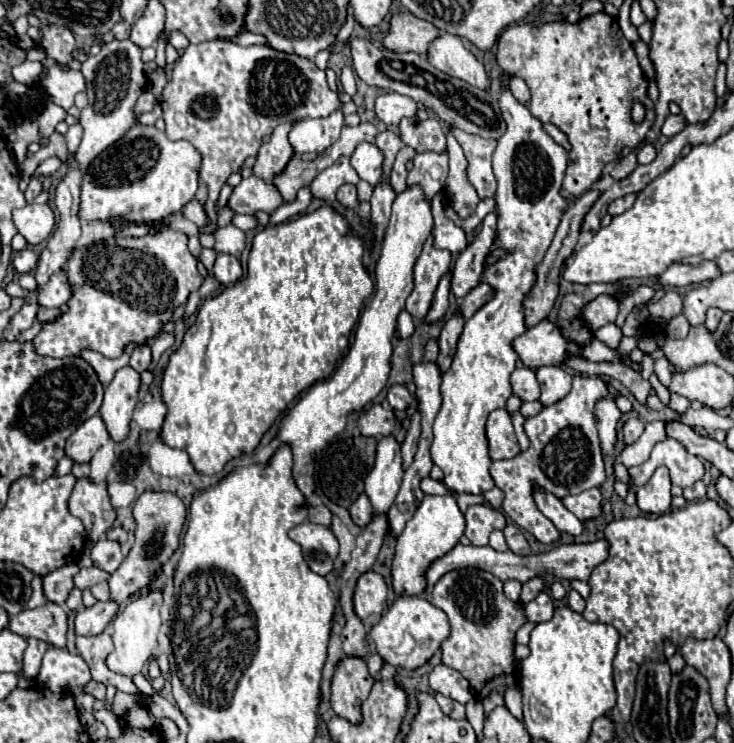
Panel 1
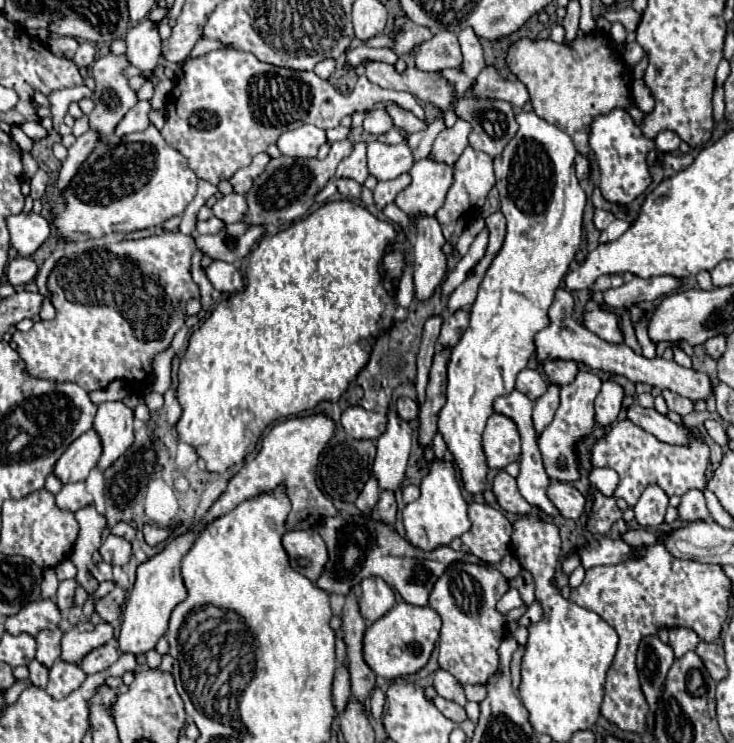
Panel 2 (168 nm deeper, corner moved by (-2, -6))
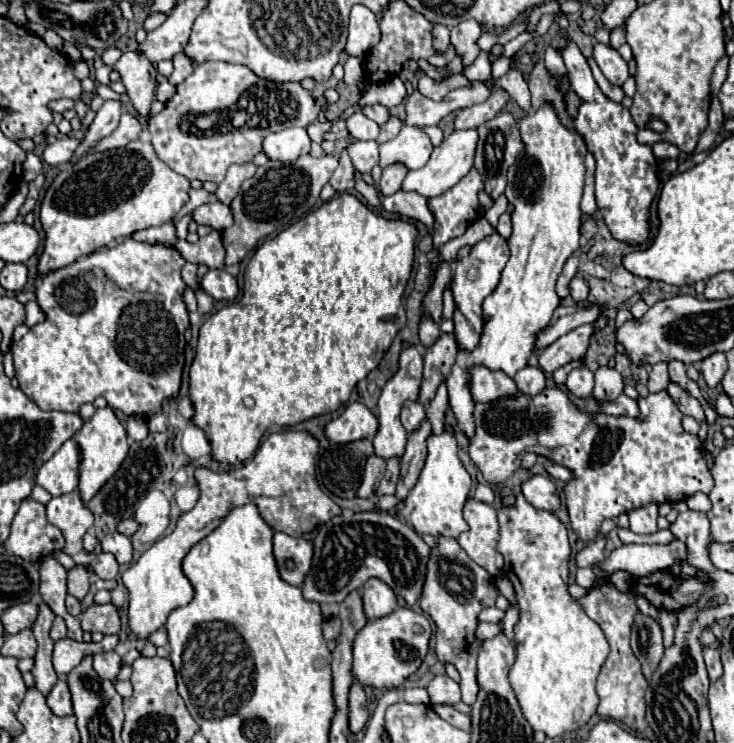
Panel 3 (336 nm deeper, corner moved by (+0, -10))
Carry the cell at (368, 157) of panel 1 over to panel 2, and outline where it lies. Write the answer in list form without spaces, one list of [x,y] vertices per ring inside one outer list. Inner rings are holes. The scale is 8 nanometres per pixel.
[[[378,140],[368,142],[368,168],[378,180],[392,180],[404,172],[410,172],[412,164],[414,154],[406,140],[394,146]]]

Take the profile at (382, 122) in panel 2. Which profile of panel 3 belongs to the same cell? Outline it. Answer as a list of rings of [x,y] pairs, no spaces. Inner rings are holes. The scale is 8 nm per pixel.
[[[362,112],[352,114],[346,120],[346,126],[354,140],[376,140],[378,132],[380,132],[380,126],[376,122],[372,122],[370,118],[366,118]]]

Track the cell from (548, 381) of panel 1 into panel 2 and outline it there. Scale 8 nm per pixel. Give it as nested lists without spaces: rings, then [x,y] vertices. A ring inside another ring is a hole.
[[[550,360],[544,364],[544,372],[550,382],[556,382],[558,386],[570,384],[578,372],[578,362],[574,360]]]

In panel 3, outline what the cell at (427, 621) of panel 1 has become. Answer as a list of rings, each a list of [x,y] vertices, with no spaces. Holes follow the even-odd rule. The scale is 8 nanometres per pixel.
[[[396,608],[392,614],[368,622],[354,640],[354,678],[372,688],[398,688],[420,668],[428,652],[430,636],[432,628],[428,618],[410,608]]]

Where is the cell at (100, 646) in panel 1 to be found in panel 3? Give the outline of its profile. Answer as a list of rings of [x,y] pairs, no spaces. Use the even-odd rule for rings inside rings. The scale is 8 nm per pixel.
[[[112,650],[112,652],[102,652],[94,656],[94,670],[98,672],[100,678],[106,680],[114,680],[116,674],[120,672],[120,656]]]

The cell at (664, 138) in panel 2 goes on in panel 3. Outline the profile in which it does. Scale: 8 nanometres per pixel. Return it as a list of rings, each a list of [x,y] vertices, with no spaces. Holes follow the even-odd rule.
[[[656,142],[652,148],[654,148],[654,156],[656,156],[658,160],[678,158],[678,154],[680,154],[680,150],[678,150],[676,146],[672,146],[670,142]]]

